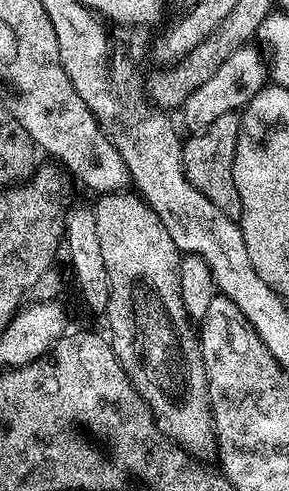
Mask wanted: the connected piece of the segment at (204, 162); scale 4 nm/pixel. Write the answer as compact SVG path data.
M238 112L220 114L211 128L201 134L191 135L182 146L182 165L186 171L188 182L208 198L232 221L242 219L242 207L240 206L240 194L236 194L236 182L232 178L232 166L236 154L236 142L240 134L242 122Z

